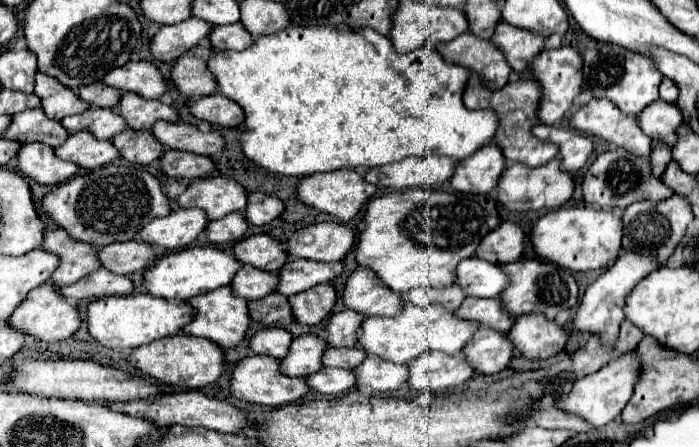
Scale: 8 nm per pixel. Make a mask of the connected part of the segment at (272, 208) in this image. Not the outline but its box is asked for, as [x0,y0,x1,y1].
[246,191,284,225]

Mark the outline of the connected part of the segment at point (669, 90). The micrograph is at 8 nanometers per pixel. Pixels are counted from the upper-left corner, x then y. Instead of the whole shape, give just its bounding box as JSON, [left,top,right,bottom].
[660,79,678,101]

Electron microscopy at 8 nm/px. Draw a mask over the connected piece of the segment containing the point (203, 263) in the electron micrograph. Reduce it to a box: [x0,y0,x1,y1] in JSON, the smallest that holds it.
[144,247,240,301]

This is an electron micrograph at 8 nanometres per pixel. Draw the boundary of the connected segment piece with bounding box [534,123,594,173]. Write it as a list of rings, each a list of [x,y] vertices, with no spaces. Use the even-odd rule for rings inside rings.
[[[538,123],[534,127],[534,133],[536,133],[536,137],[540,137],[544,141],[552,141],[560,147],[558,157],[562,159],[564,171],[576,173],[578,169],[582,169],[586,165],[588,157],[594,151],[592,137],[578,133],[572,127],[552,127],[552,125]]]

